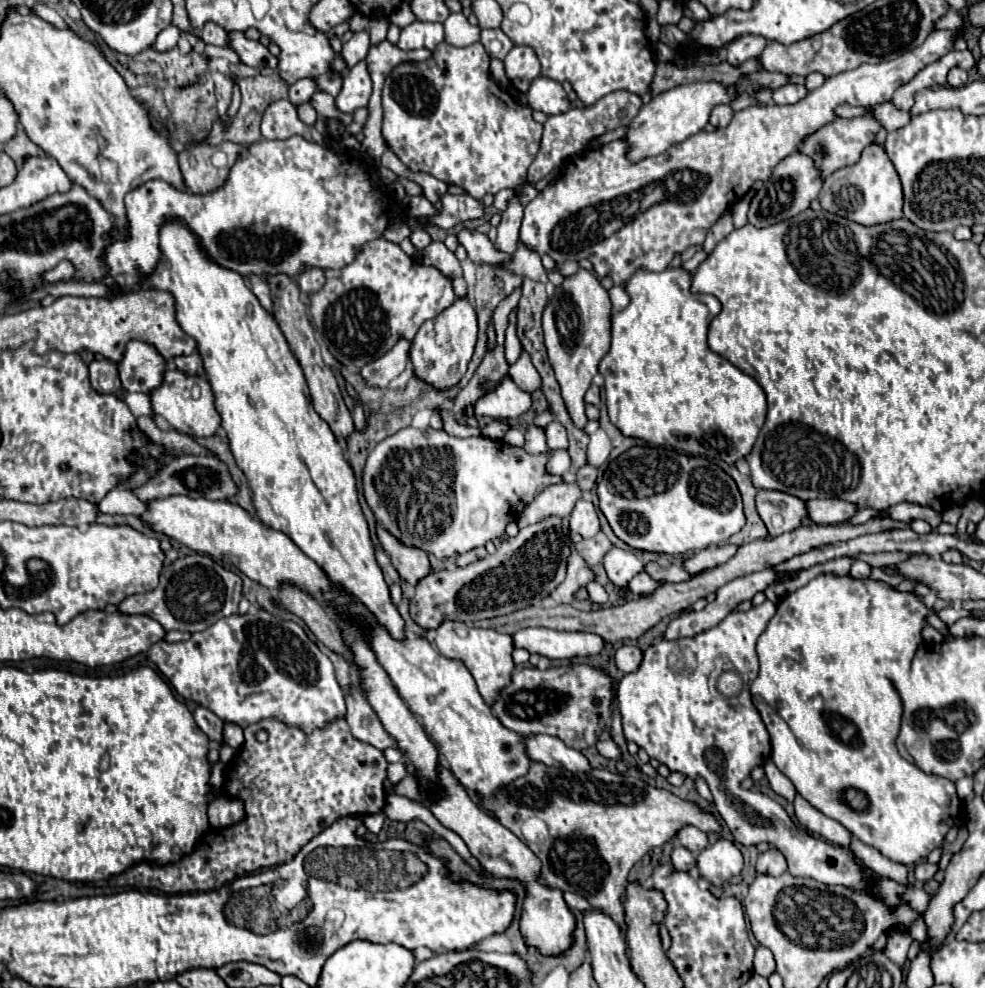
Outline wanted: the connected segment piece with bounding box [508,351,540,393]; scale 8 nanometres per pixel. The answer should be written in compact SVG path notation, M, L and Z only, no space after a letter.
M522 351L520 359L510 365L508 369L510 377L514 379L514 383L522 389L522 391L528 391L532 393L534 389L540 389L540 375L536 375L536 369L532 367L532 361L530 361L530 355L526 351Z

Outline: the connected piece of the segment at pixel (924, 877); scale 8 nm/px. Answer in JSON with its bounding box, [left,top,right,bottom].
[916,863,938,881]

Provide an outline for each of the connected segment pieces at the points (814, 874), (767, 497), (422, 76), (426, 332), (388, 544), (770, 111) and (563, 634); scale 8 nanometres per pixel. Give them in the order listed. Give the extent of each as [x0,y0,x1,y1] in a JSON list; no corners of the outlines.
[[616,601,908,907],[756,489,806,537],[382,43,542,201],[408,297,478,391],[378,525,432,585],[520,29,962,285],[512,627,606,659]]

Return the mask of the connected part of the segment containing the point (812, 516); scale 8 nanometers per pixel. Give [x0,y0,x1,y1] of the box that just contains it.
[806,499,858,525]

